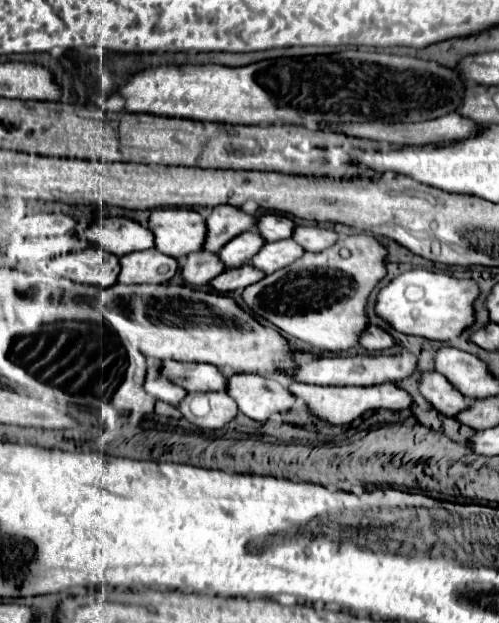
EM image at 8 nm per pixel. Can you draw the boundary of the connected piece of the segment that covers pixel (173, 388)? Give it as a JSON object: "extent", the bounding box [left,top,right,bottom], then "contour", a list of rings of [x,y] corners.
{"extent":[145,365,187,405],"contour":[[[159,365],[149,367],[147,379],[145,379],[145,391],[165,403],[171,403],[171,405],[181,403],[181,399],[187,395],[187,391],[183,387],[177,387],[177,383],[165,379]]]}

